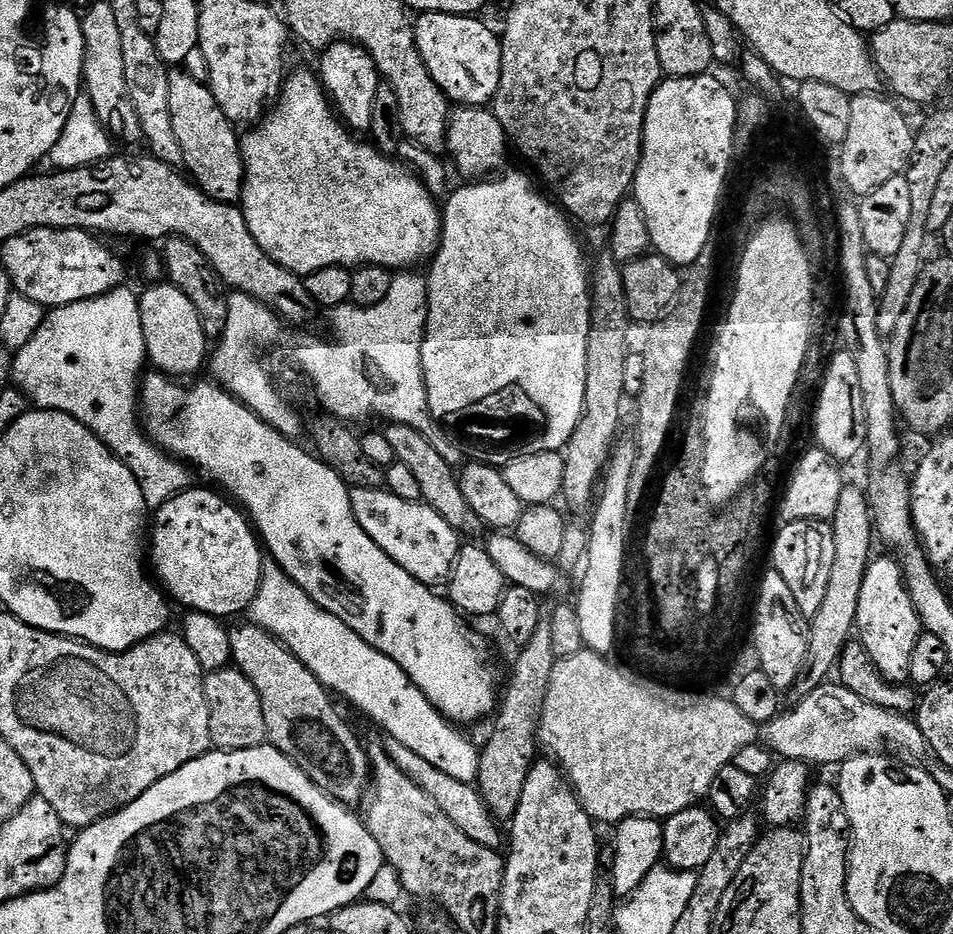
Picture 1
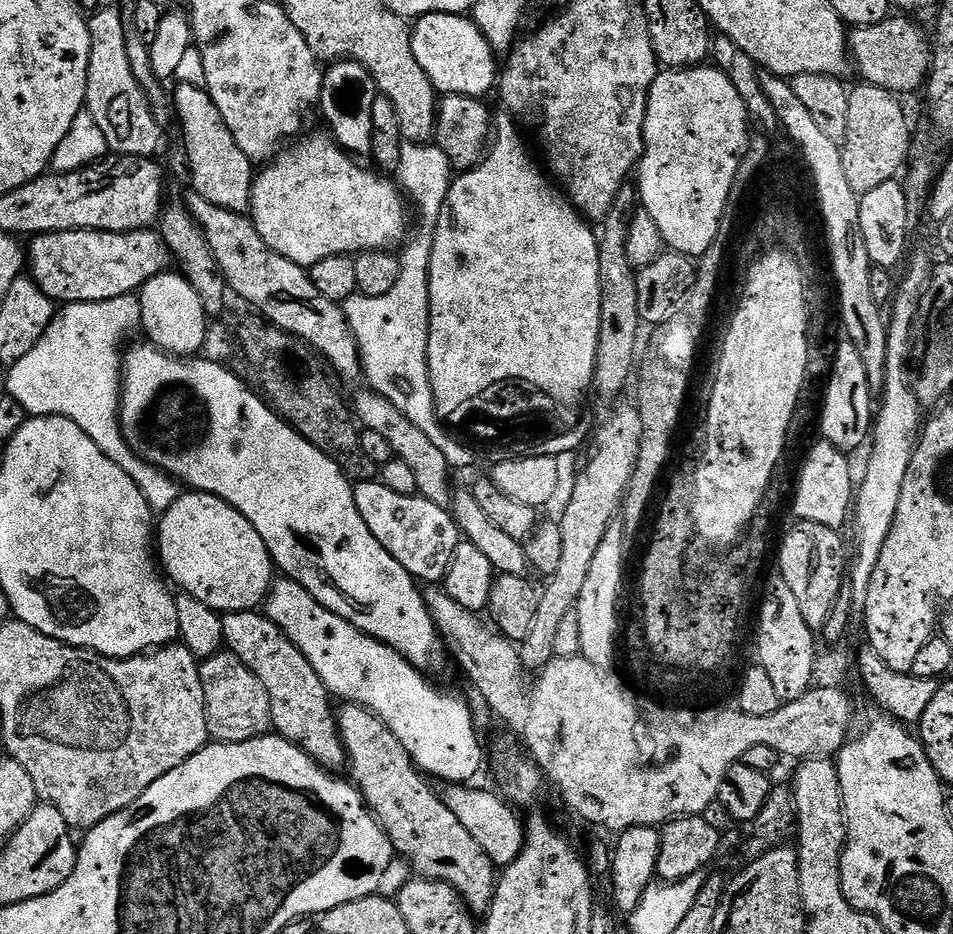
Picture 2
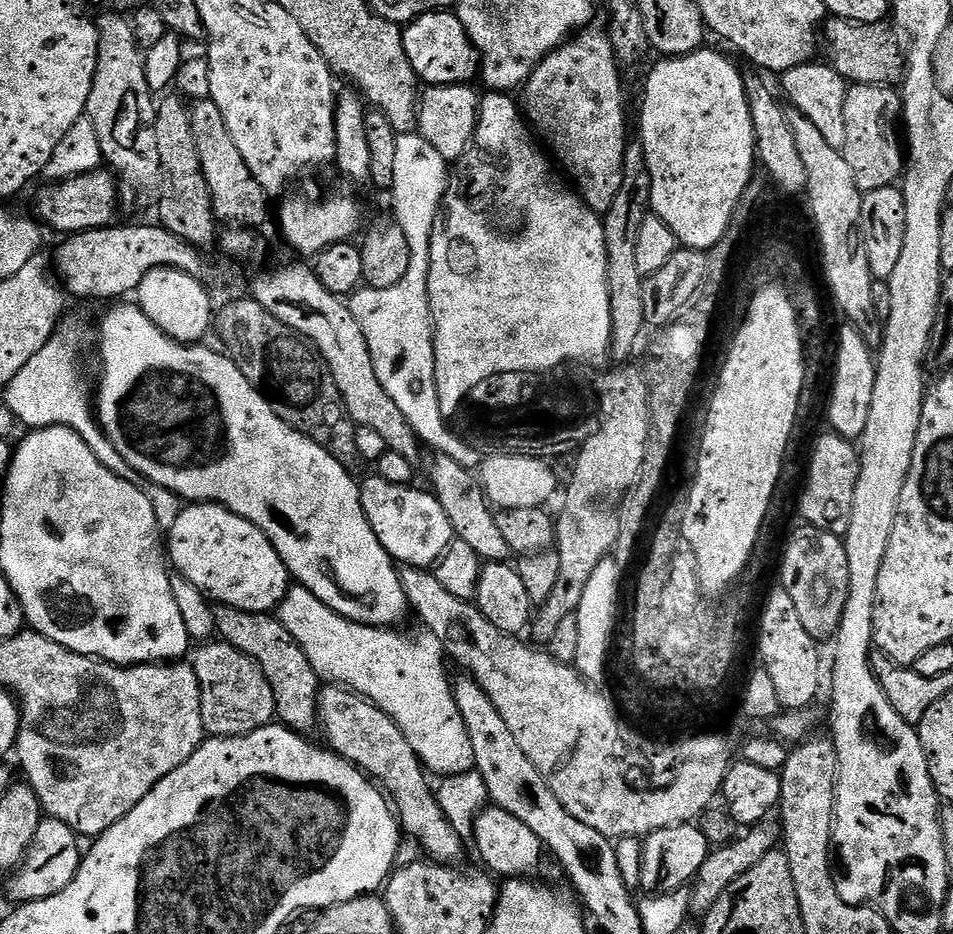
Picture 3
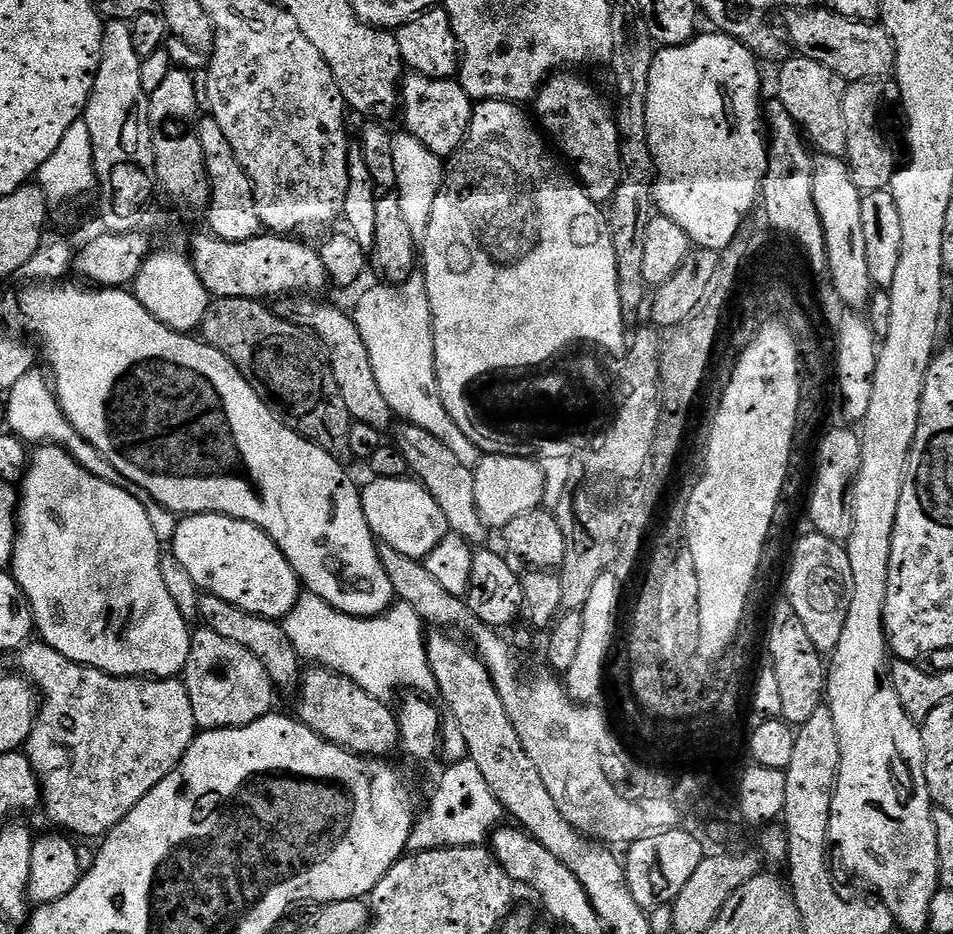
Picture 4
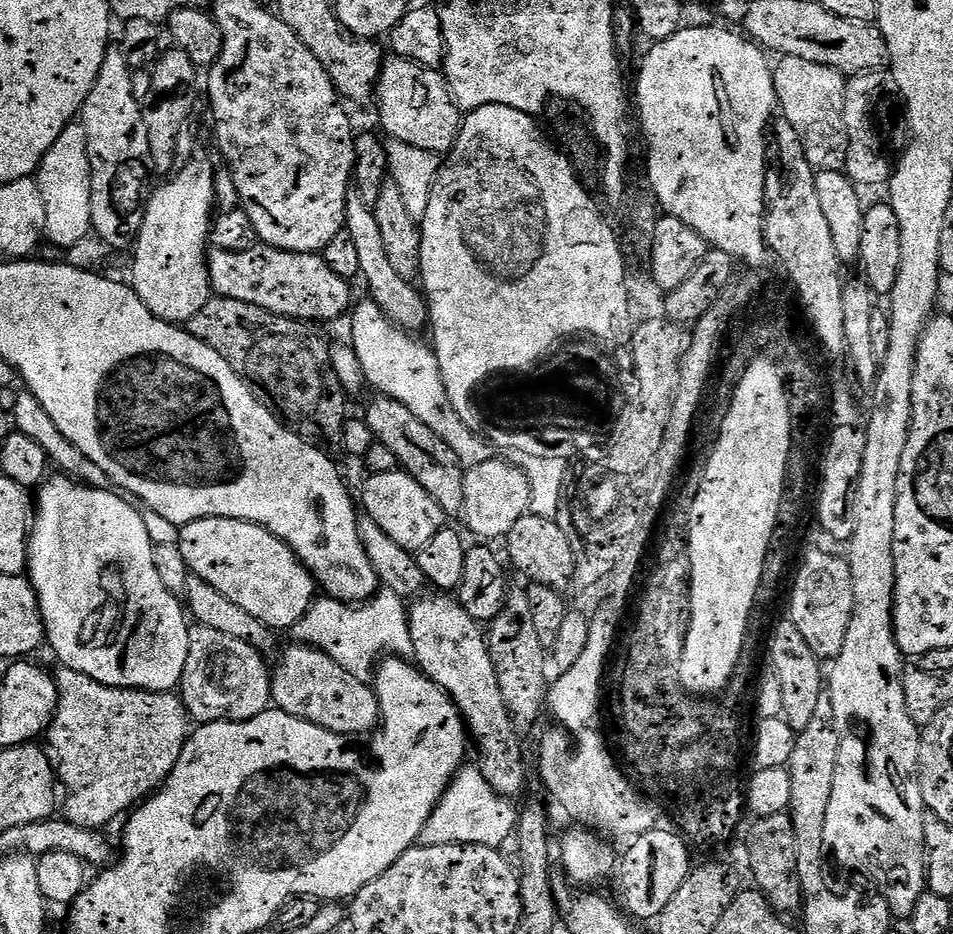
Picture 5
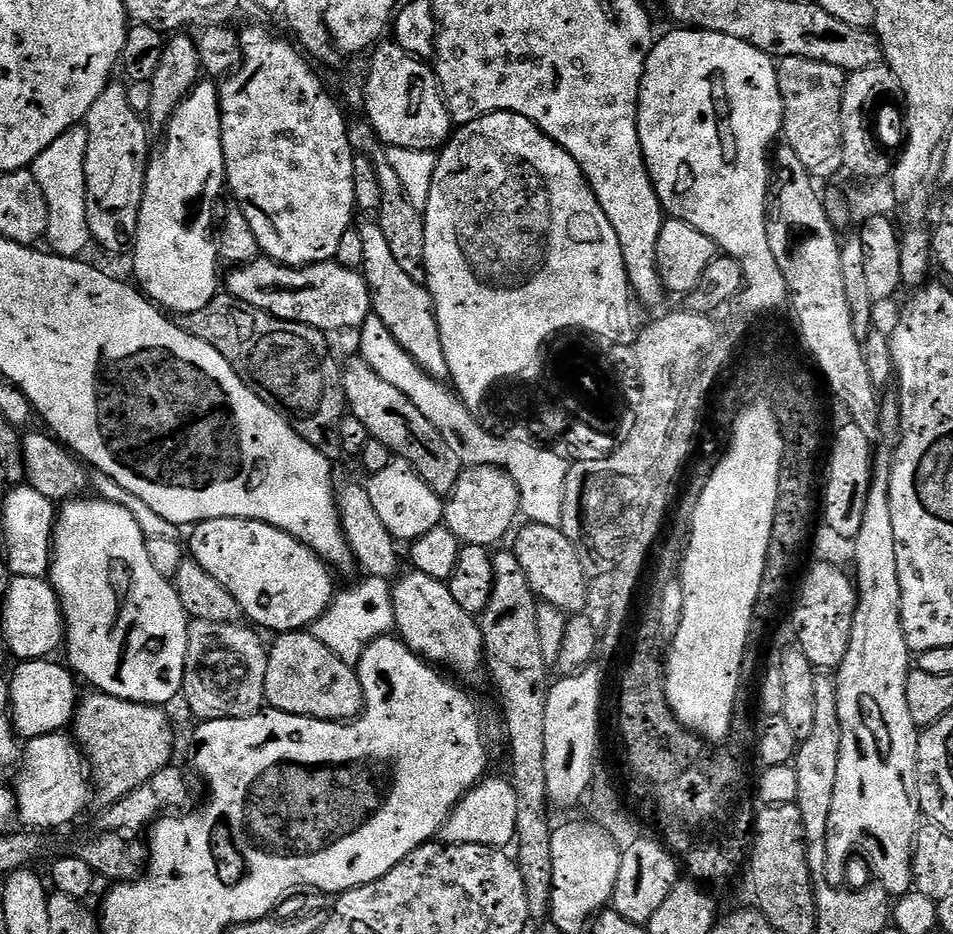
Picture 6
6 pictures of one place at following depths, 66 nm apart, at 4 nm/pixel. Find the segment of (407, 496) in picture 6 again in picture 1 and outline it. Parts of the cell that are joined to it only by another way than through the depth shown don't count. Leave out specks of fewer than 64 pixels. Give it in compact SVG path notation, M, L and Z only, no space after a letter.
M378 488L351 489L350 502L358 526L362 526L362 530L366 530L366 534L370 534L370 538L406 570L406 574L429 586L443 585L451 577L462 547L462 536L430 505L406 502L406 498L398 498L393 492Z

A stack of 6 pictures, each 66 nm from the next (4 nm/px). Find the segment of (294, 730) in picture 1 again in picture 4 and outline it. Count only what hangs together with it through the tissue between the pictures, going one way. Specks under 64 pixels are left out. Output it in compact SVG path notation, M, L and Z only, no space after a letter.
M207 594L200 597L199 619L203 627L214 630L214 634L222 634L222 638L229 642L238 642L238 646L246 646L246 650L250 650L250 654L254 654L254 658L258 658L258 662L266 666L266 674L270 674L277 689L295 689L299 685L302 661L290 638L286 638L283 623L255 616L246 610L238 610L238 606L230 606L230 602L222 602L222 598L214 598Z

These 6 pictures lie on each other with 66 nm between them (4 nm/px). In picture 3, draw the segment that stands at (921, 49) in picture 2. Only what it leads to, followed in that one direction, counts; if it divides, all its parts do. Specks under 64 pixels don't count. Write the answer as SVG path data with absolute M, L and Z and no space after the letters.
M829 19L822 28L822 44L828 47L827 63L842 78L853 84L886 84L896 86L903 81L906 52L902 40L887 23L867 24Z

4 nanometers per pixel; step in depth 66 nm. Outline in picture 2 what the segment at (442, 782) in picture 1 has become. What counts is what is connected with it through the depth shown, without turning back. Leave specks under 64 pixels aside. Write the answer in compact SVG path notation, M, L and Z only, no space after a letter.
M449 784L443 789L442 798L446 806L450 806L454 818L458 818L458 822L462 822L462 827L469 832L470 838L474 838L474 842L482 846L486 858L490 858L490 862L496 865L497 869L506 869L524 848L525 821L522 816L520 820L519 814L516 813L519 811L503 795L476 787Z

